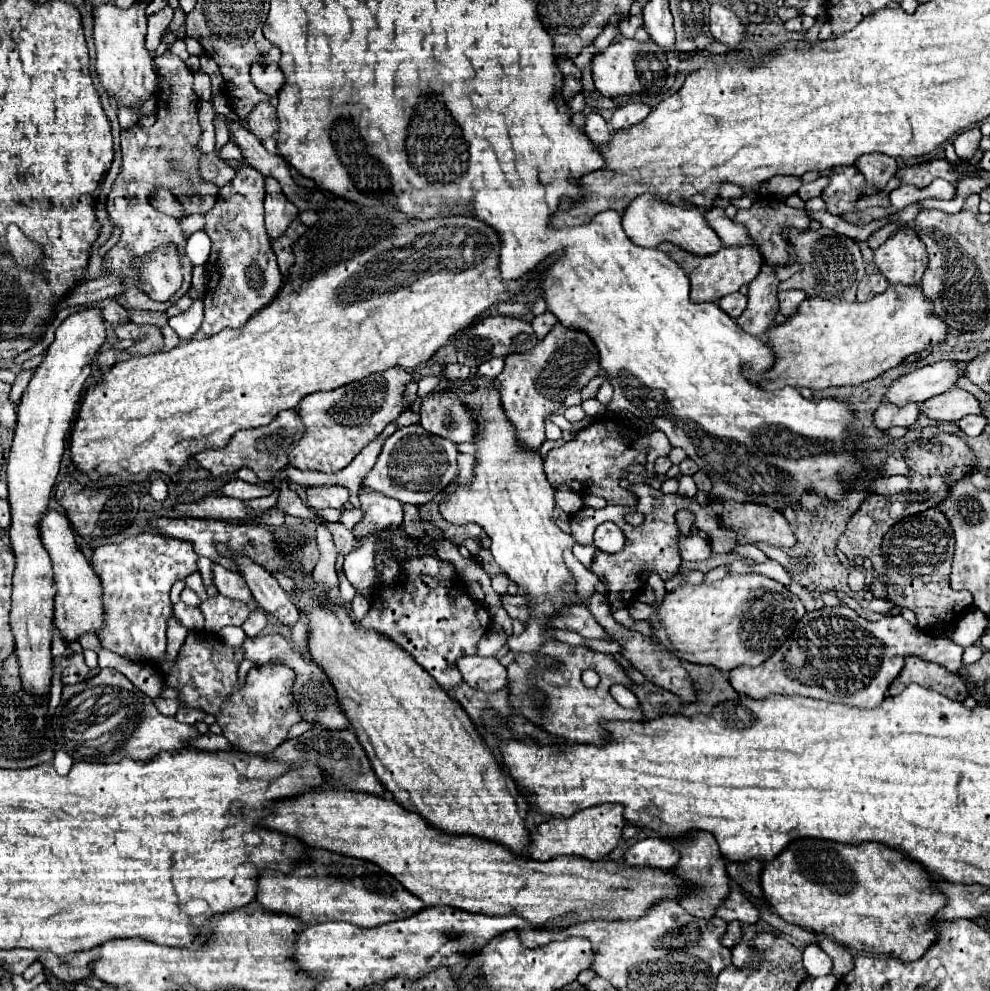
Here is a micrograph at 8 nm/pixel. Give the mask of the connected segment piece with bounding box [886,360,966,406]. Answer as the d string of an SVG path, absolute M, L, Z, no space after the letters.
M944 360L918 368L906 376L900 376L886 392L886 400L896 406L904 406L908 402L924 402L938 396L956 386L958 378L964 376L964 366L964 362Z

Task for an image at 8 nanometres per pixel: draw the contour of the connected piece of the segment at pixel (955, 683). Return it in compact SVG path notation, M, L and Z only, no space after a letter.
M916 656L906 658L904 670L894 680L894 684L888 688L888 694L896 696L896 694L900 694L912 682L916 682L916 684L920 684L924 688L936 690L942 696L948 696L948 698L958 700L958 702L962 702L968 696L968 688L964 684L962 676L952 674L952 672L948 672L946 668L942 668L938 664L924 662L924 660L916 658Z

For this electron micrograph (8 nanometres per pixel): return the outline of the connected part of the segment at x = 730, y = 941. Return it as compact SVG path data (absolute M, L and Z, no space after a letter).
M730 922L730 924L728 924L726 934L722 936L722 944L724 944L724 946L728 946L728 948L734 948L740 940L742 940L740 924L738 924L738 922Z

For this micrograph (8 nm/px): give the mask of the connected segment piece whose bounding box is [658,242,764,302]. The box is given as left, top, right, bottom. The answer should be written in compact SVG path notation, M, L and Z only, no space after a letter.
M672 242L660 244L658 250L672 254L674 260L684 268L686 276L690 278L690 286L692 286L692 292L690 292L692 302L718 302L726 294L738 292L740 286L750 284L758 276L760 268L764 264L762 254L758 252L756 246L722 246L722 250L718 250L718 254L708 254L708 256L690 254L686 250L682 250L680 246L674 246Z

